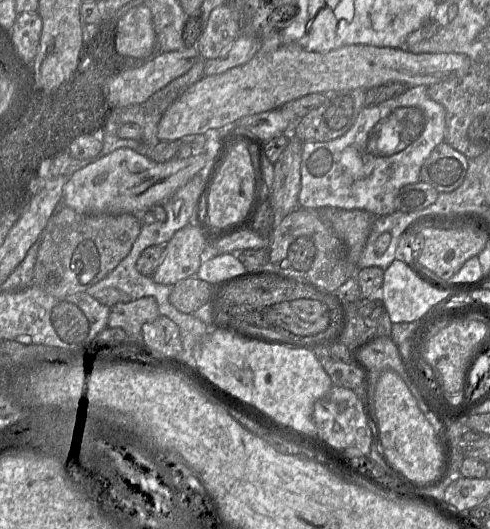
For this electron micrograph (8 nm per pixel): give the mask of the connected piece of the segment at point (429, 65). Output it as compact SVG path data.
M284 43L266 54L256 54L250 61L222 74L203 77L192 85L163 113L157 128L159 141L178 140L189 135L204 135L210 130L223 130L227 125L250 115L280 108L285 103L313 93L340 90L368 90L388 82L401 82L407 87L441 82L450 76L465 75L472 65L465 54L411 53L405 48L376 47L370 45L346 45L325 53L309 52L294 43Z

